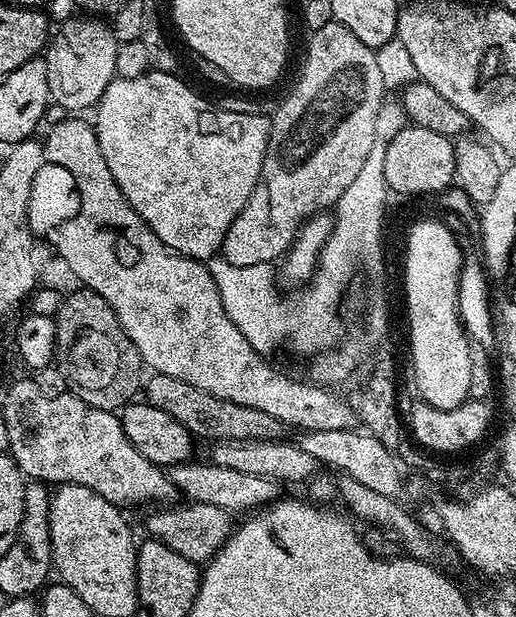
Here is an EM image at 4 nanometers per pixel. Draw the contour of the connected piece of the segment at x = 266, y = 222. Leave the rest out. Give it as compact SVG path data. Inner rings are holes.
M335 20L328 22L324 27L313 30L309 36L310 42L306 45L306 58L302 61L302 70L298 73L298 82L295 83L294 90L279 103L278 110L272 113L270 117L270 138L264 155L260 188L252 191L248 203L244 203L244 211L240 211L240 215L236 215L236 219L232 219L232 227L228 227L228 235L224 235L220 256L236 267L252 267L256 263L268 265L277 262L277 257L278 260L285 258L303 225L310 218L325 214L337 206L338 200L344 195L344 191L348 191L348 187L352 187L357 173L360 172L360 167L364 167L364 162L368 159L368 154L372 152L374 146L376 115L380 115L384 104L382 96L385 95L386 89L388 90L386 78L380 75L380 63L376 63L375 50L370 49L364 43L360 43L360 39L356 39L356 35L352 35L352 31L348 31L348 27L344 27L339 21Z

